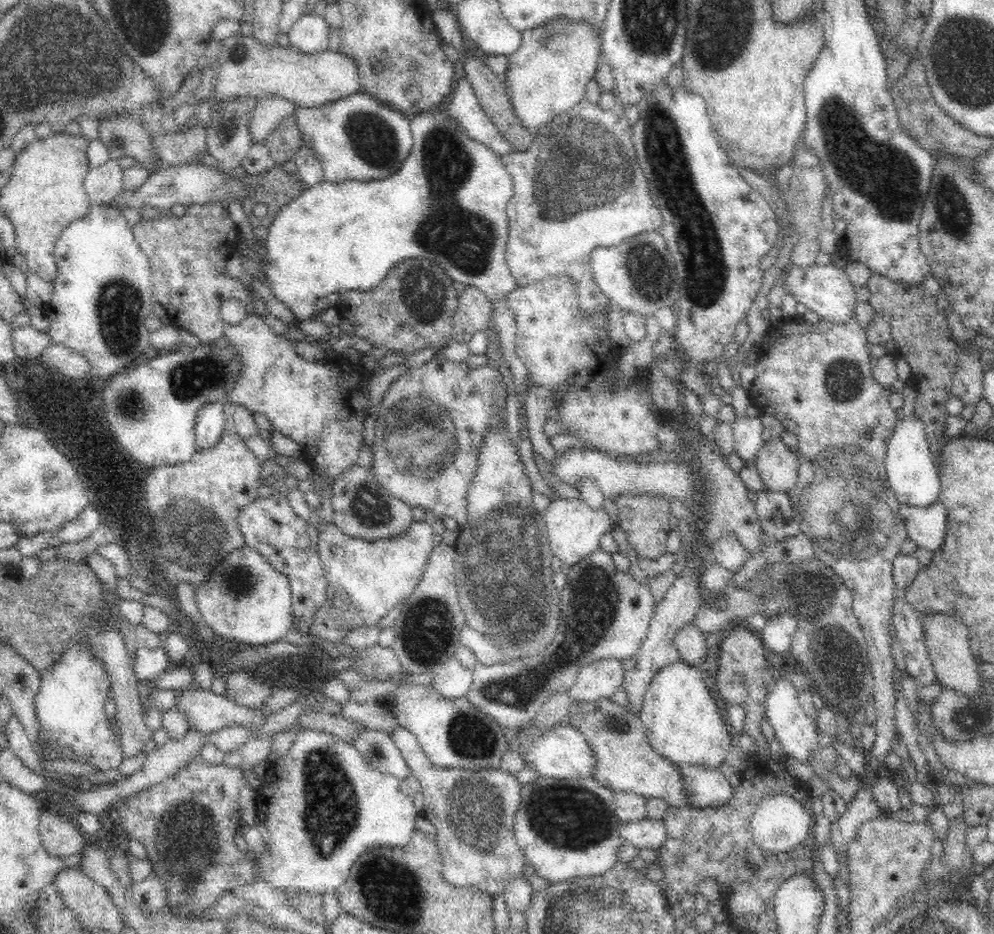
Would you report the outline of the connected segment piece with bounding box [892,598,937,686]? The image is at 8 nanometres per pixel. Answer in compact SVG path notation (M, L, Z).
M897 598L893 607L892 624L901 644L906 671L919 686L934 682L935 675L930 657L924 646L918 612L905 600Z

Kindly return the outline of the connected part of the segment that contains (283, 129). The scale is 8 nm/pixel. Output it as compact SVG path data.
M288 115L281 120L264 143L268 147L270 156L279 165L291 160L301 145L301 139L302 135L296 117Z

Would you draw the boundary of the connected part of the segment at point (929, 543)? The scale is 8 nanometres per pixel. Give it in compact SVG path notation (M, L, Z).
M940 502L928 508L908 508L898 506L898 515L904 519L906 531L917 548L922 548L930 554L940 554L946 536L949 533L948 513Z

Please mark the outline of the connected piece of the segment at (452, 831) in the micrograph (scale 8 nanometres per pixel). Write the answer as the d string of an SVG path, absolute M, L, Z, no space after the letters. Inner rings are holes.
M398 725L387 732L389 739L398 747L410 772L420 783L424 796L423 817L436 827L436 842L443 859L445 880L454 887L476 887L489 895L505 888L508 880L523 872L524 853L517 840L517 817L522 807L522 784L516 776L499 770L460 770L432 766L420 741L410 730Z

